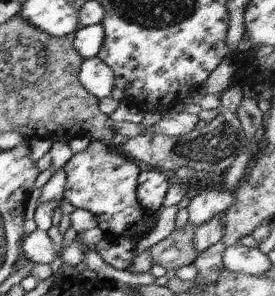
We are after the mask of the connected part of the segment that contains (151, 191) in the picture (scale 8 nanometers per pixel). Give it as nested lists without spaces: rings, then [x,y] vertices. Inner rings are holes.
[[[157,168],[143,169],[136,179],[136,196],[147,214],[158,210],[167,191],[167,179]]]

